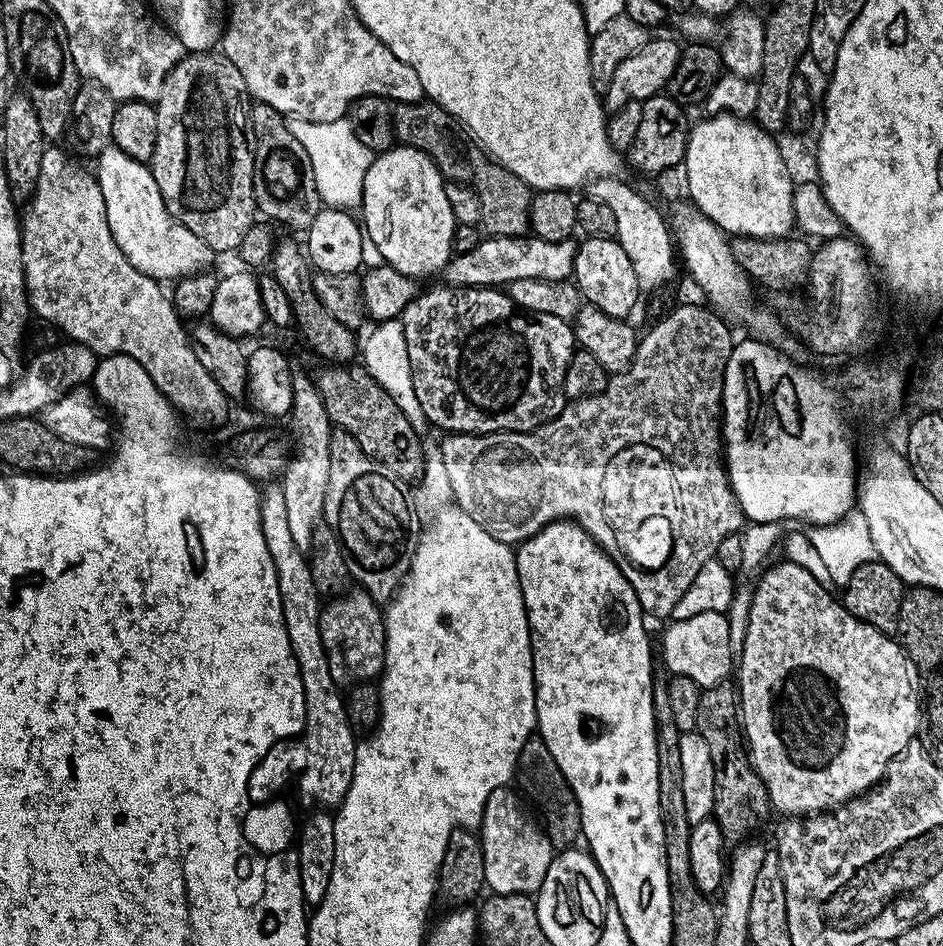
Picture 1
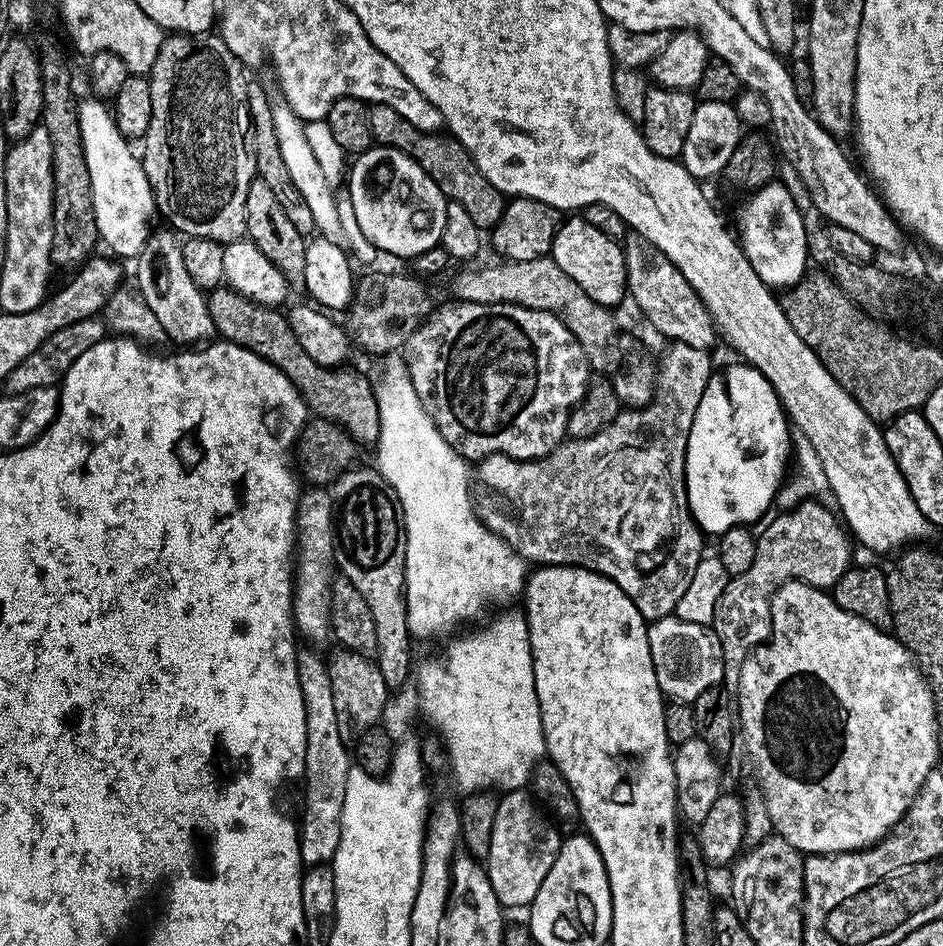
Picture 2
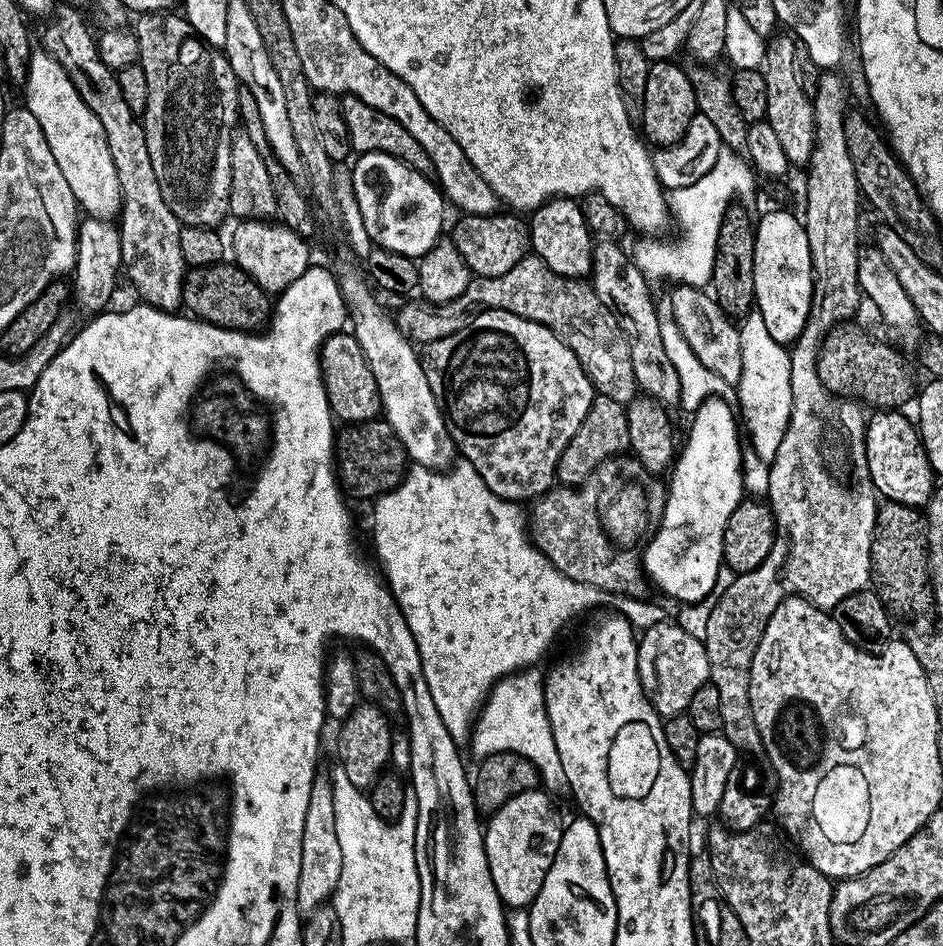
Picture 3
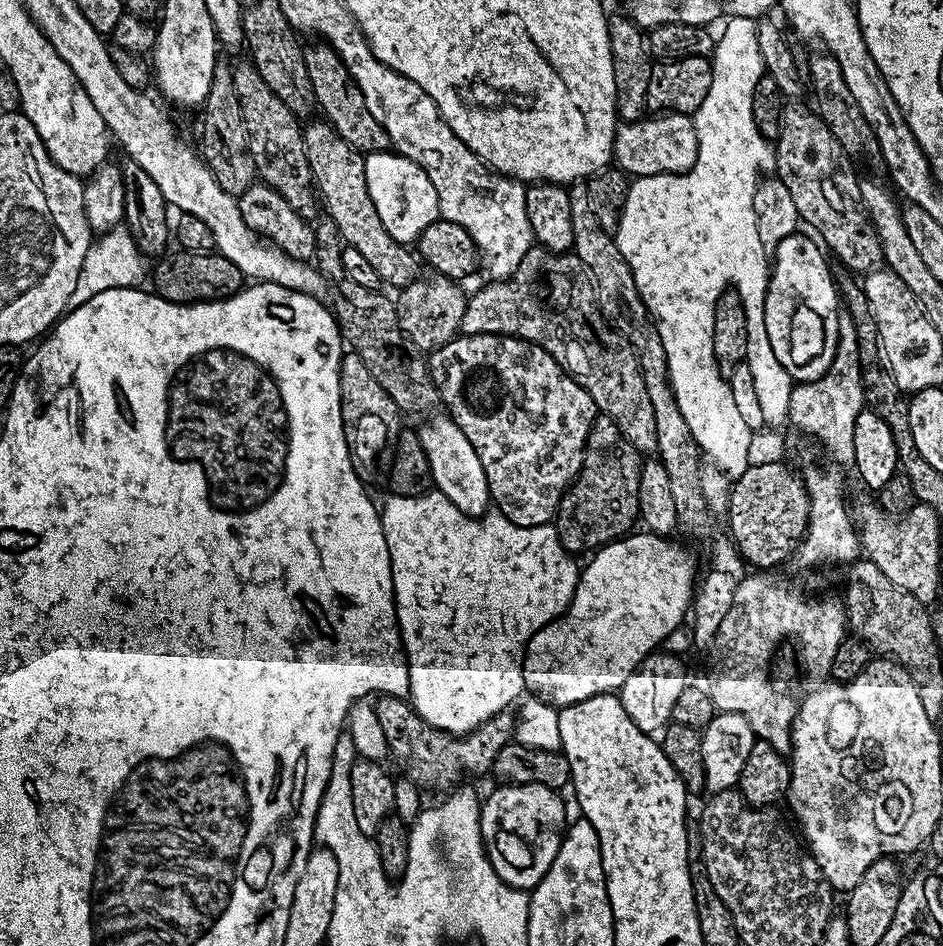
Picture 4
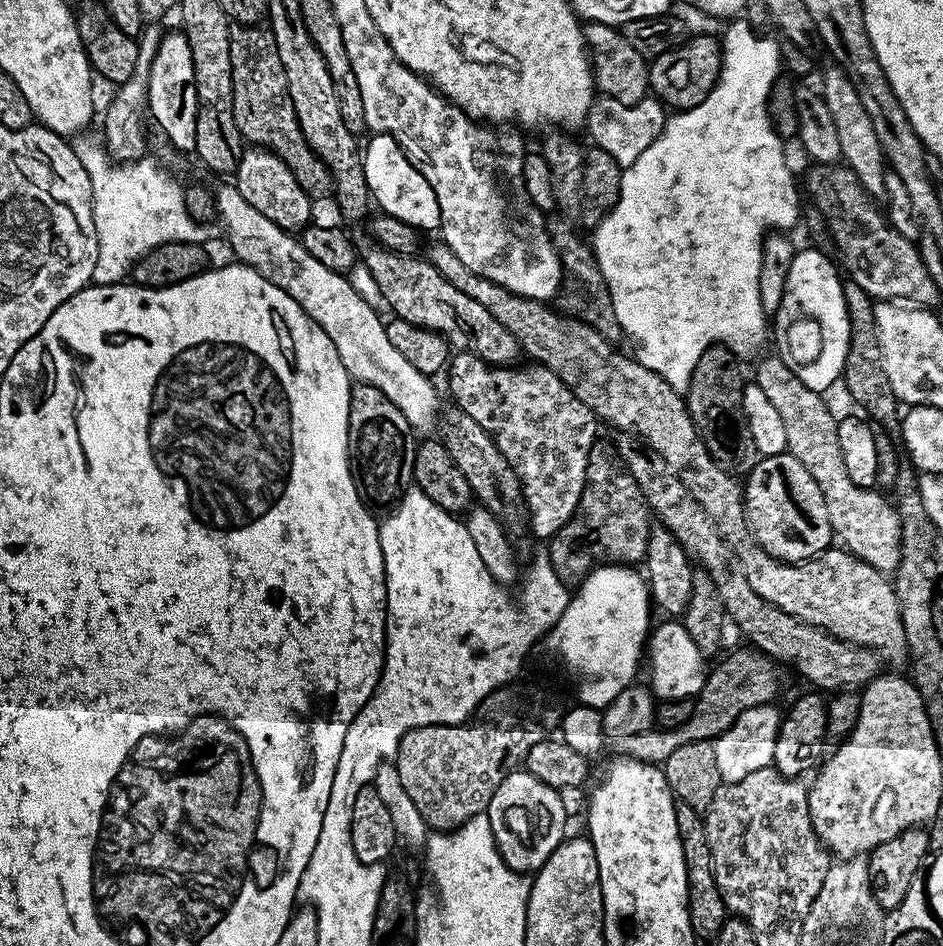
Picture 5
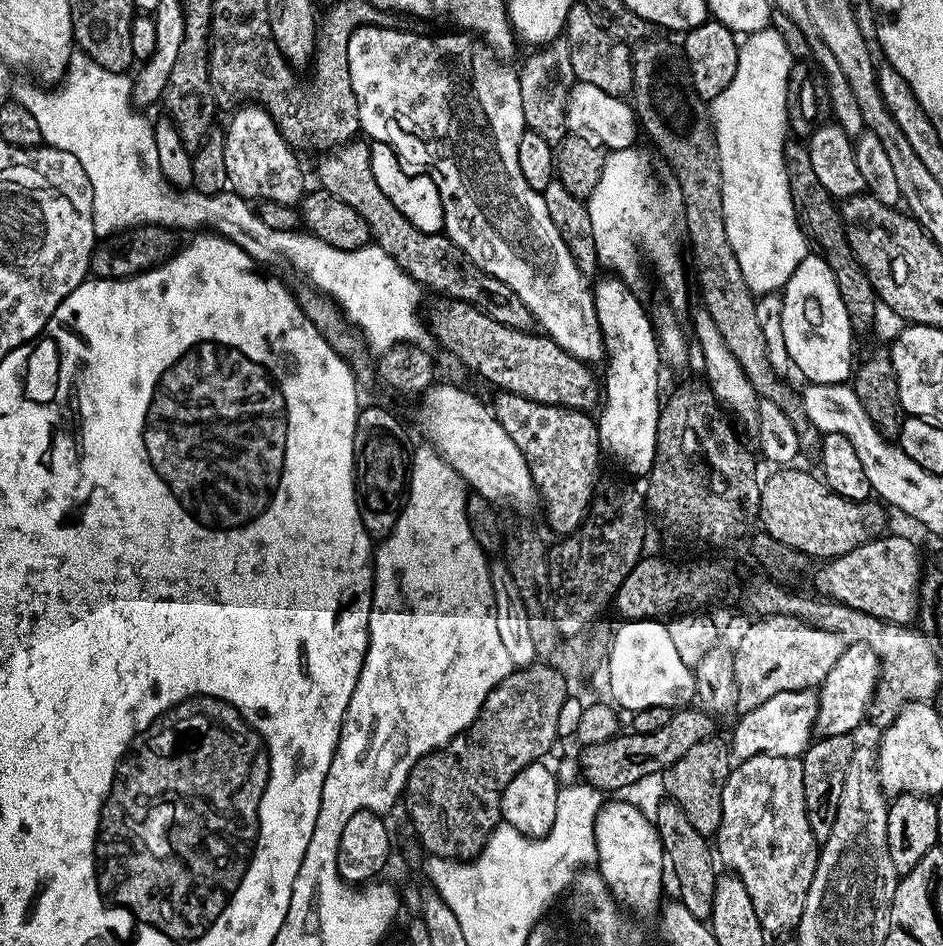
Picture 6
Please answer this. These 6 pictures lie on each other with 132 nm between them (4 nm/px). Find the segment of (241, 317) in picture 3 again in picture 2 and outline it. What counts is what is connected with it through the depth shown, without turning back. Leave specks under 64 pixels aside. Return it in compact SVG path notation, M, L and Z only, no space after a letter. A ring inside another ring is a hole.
M227 286L213 288L207 293L210 318L214 318L216 336L221 341L245 348L247 352L270 362L300 391L300 397L321 420L332 420L356 439L357 445L375 445L380 438L380 407L376 401L376 388L360 372L351 372L348 366L327 368L316 364L306 350L302 350L294 330L290 330L287 315L280 308L255 304L250 298L238 294Z

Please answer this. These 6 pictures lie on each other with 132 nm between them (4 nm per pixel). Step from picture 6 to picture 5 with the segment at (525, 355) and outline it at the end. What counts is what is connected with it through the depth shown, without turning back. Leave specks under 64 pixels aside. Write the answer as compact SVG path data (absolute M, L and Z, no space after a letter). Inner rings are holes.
M368 234L356 236L354 248L366 270L370 270L374 282L378 282L380 299L392 307L391 315L395 319L437 332L456 352L469 352L488 364L512 366L519 361L516 359L522 356L521 346L509 330L485 306L452 286L427 258L403 256L386 250Z

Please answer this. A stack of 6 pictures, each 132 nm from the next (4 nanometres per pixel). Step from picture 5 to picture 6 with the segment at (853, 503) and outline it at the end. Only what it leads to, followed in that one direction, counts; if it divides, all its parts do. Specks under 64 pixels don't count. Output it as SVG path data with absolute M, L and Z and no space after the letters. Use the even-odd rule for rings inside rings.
M653 38L644 40L632 48L632 65L634 66L634 82L630 93L631 103L636 109L636 119L639 127L652 139L657 150L664 155L666 163L672 167L671 178L679 189L679 202L683 204L682 228L688 231L688 240L692 243L692 264L696 267L696 284L700 287L699 303L714 318L714 326L718 326L726 346L730 346L730 354L738 358L738 366L746 370L746 378L750 378L750 386L758 395L778 406L794 422L800 435L801 445L817 443L818 432L815 430L804 413L801 397L788 384L783 384L781 377L770 366L767 357L765 335L758 326L755 309L757 297L746 286L746 278L742 278L742 266L738 266L738 258L730 246L730 238L726 238L726 218L722 214L722 170L716 145L716 130L712 127L712 117L709 105L699 96L688 78L686 61L681 49L676 48L668 40Z

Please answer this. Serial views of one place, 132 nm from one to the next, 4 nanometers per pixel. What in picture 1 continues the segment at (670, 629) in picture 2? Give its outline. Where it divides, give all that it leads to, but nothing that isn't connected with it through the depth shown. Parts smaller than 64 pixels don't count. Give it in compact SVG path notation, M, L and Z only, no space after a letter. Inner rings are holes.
M706 610L705 613L675 620L669 625L664 632L664 645L658 648L658 652L664 655L663 667L672 676L685 676L702 690L707 690L723 685L731 672L733 675L734 653L730 646L730 622L727 615Z

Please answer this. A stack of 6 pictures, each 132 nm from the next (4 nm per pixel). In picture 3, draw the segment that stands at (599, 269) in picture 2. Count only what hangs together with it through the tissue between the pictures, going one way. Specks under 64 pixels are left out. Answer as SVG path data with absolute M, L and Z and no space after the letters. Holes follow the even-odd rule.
M572 198L547 200L531 213L532 220L528 224L528 239L531 251L554 274L584 278L592 270L592 245L594 237L588 228L586 218L582 214L579 203Z

